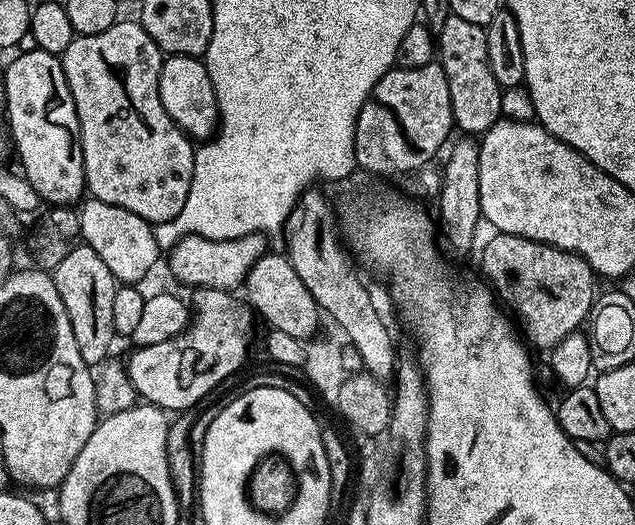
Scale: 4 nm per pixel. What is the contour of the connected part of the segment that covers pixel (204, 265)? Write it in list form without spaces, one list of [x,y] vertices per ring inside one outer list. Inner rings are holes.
[[[253,233],[243,237],[217,241],[199,235],[187,235],[178,240],[169,251],[167,261],[172,276],[180,285],[192,289],[213,288],[233,292],[240,289],[255,262],[269,250],[268,238],[264,234]]]

